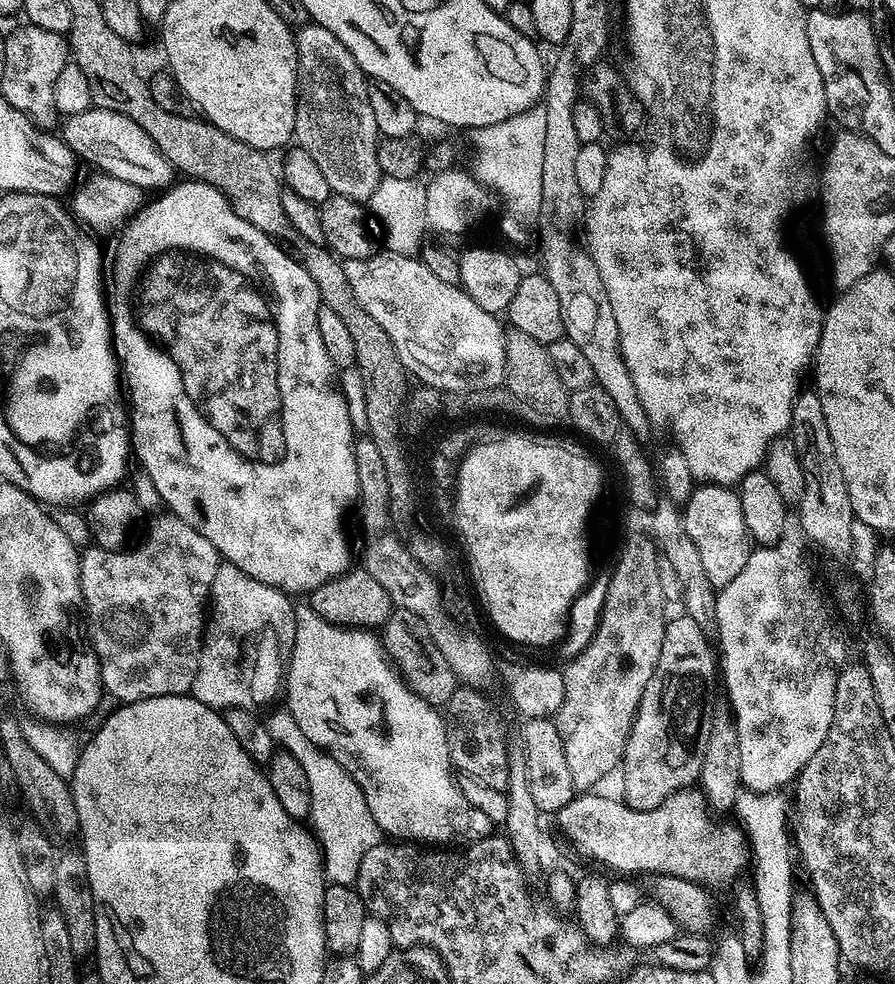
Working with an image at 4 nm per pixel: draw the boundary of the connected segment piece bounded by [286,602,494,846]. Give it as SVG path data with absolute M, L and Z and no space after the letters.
M297 603L296 607L296 633L294 642L290 645L290 655L287 657L286 696L288 704L286 710L298 722L302 734L314 742L324 752L330 753L336 761L354 778L366 798L366 806L370 806L370 814L374 816L374 822L380 827L385 837L396 842L419 842L424 846L460 846L465 842L484 840L493 835L494 826L478 806L470 806L463 787L452 777L454 767L450 754L447 752L447 730L445 728L445 717L435 708L431 708L427 702L418 694L414 694L404 681L404 677L388 659L381 637L375 631L363 628L347 628L343 624L331 624L326 622L314 609L311 603Z

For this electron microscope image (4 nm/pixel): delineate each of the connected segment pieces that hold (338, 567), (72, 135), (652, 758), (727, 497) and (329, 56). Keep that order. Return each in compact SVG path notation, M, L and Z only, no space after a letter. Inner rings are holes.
M191 178L180 183L184 184L176 182L161 191L157 200L149 199L134 218L125 223L116 244L116 257L112 260L112 281L106 284L112 351L122 373L127 403L131 411L133 408L140 415L130 420L130 448L140 459L142 471L150 474L150 482L154 482L158 489L161 505L166 506L172 515L182 518L182 522L194 526L194 530L216 547L227 563L238 566L250 578L287 594L310 594L322 586L322 582L348 571L350 561L348 540L344 537L344 511L348 504L357 503L360 494L354 430L348 422L348 407L340 391L338 370L330 362L330 354L326 354L322 333L318 330L318 310L322 307L318 286L314 286L314 278L306 274L295 255L285 251L262 230L250 226L250 222L242 219L214 186ZM184 400L196 407L196 416L180 416L184 412Z
M93 106L82 114L67 117L64 124L62 139L68 149L83 163L85 160L86 163L93 164L96 167L93 169L99 170L103 175L130 182L141 190L162 190L173 183L172 163L160 153L158 146L154 146L154 142L142 130L142 126L138 126L124 114Z
M680 614L664 624L662 654L658 654L658 666L636 711L632 723L632 733L626 742L622 767L625 770L626 790L623 803L635 812L649 812L676 792L691 789L700 779L702 762L706 762L706 746L710 743L712 716L718 710L712 705L712 695L718 692L718 656L714 644L708 641L709 633L694 618Z
M701 483L693 487L682 511L686 534L690 534L698 555L702 557L702 570L706 570L706 578L710 578L713 588L725 588L742 571L742 566L746 566L746 558L750 558L754 550L746 521L742 519L739 491L723 484Z
M309 22L297 27L295 34L298 54L295 143L318 162L335 195L371 201L382 173L376 153L381 134L370 107L369 81L358 62L354 62L354 54L326 26Z

